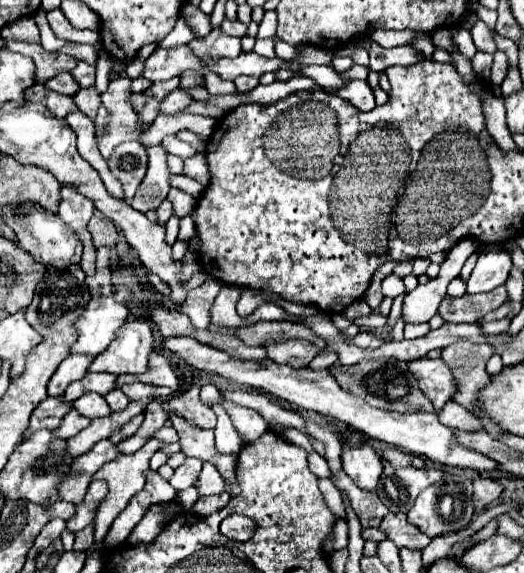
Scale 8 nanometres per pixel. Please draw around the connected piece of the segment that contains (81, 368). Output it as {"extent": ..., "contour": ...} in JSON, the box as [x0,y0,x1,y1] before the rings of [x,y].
{"extent":[47,355,93,395],"contour":[[[69,355],[55,371],[55,375],[51,377],[49,381],[49,387],[47,387],[47,393],[49,395],[63,395],[67,385],[71,381],[77,381],[77,379],[83,379],[83,375],[87,373],[89,365],[91,365],[93,357],[91,355]]]}

